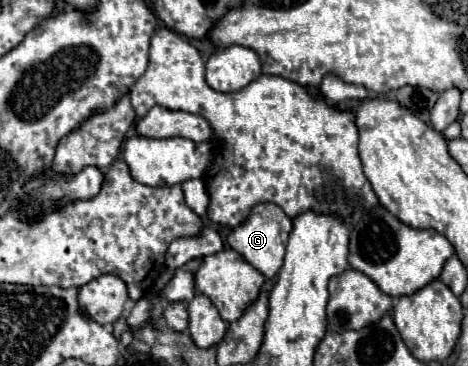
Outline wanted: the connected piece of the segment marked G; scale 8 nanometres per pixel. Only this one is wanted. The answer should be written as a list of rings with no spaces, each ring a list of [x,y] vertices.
[[[261,202],[251,208],[251,214],[245,222],[231,228],[227,234],[227,244],[239,252],[253,268],[257,268],[265,278],[275,278],[279,268],[283,266],[283,254],[287,246],[287,236],[291,232],[291,218],[275,204]]]

